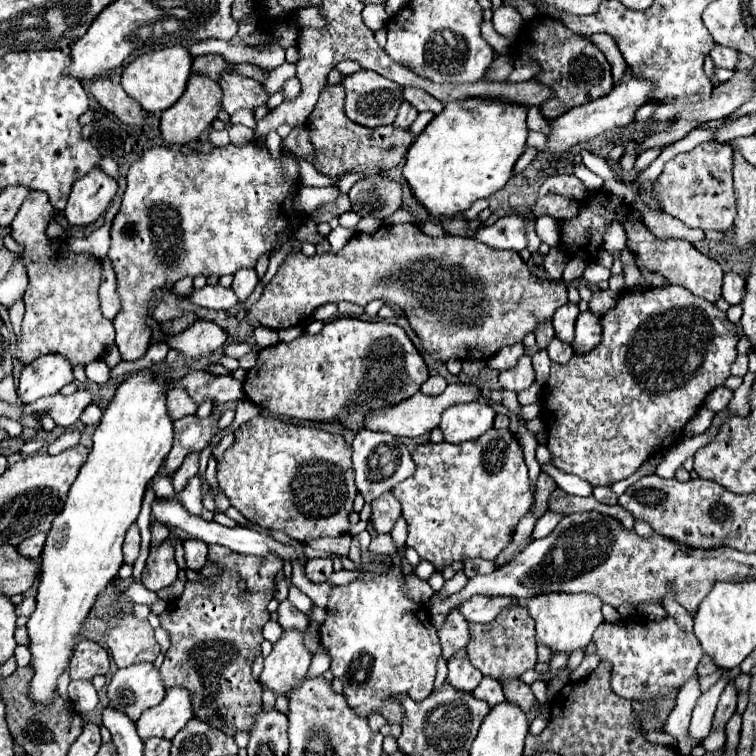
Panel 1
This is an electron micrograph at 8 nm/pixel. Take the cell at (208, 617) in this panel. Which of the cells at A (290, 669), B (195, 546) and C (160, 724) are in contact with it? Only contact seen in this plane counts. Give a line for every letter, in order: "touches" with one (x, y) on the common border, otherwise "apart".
A: touches (261, 685)
B: touches (207, 552)
C: touches (188, 694)

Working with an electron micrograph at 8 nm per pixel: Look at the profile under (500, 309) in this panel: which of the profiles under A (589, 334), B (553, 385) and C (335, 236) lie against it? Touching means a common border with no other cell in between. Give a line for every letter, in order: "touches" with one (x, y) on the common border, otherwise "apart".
A: apart
B: apart
C: touches (343, 246)

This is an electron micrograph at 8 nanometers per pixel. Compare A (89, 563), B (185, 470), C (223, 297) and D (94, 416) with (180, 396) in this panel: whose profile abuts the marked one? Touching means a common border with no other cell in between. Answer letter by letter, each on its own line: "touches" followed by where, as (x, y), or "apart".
A: touches (165, 404)
B: apart
C: apart
D: apart

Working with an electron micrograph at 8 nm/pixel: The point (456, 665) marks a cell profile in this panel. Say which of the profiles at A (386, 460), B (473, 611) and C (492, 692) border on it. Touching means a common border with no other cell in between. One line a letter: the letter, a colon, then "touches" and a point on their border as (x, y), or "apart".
A: apart
B: apart
C: touches (478, 684)

